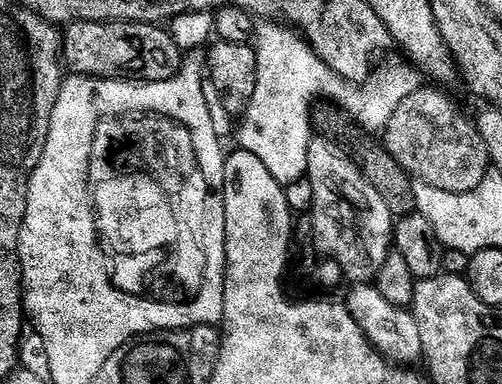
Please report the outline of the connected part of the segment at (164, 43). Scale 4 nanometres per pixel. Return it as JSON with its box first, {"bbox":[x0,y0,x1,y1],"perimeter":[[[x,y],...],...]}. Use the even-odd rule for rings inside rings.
{"bbox":[62,23,182,83],"perimeter":[[[70,23],[62,31],[62,63],[73,76],[126,79],[133,83],[166,81],[180,72],[182,52],[171,34],[151,23]]]}

